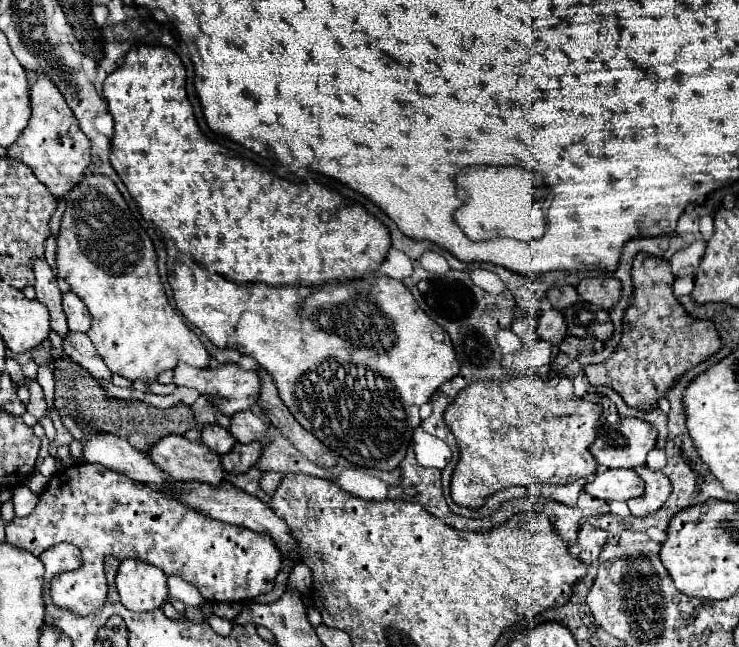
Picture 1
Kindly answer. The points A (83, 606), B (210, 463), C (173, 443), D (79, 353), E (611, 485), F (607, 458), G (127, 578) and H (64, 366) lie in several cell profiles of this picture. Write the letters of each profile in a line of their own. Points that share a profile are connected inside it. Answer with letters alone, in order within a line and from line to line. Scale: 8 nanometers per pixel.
A
B C
D
E
F
G
H

